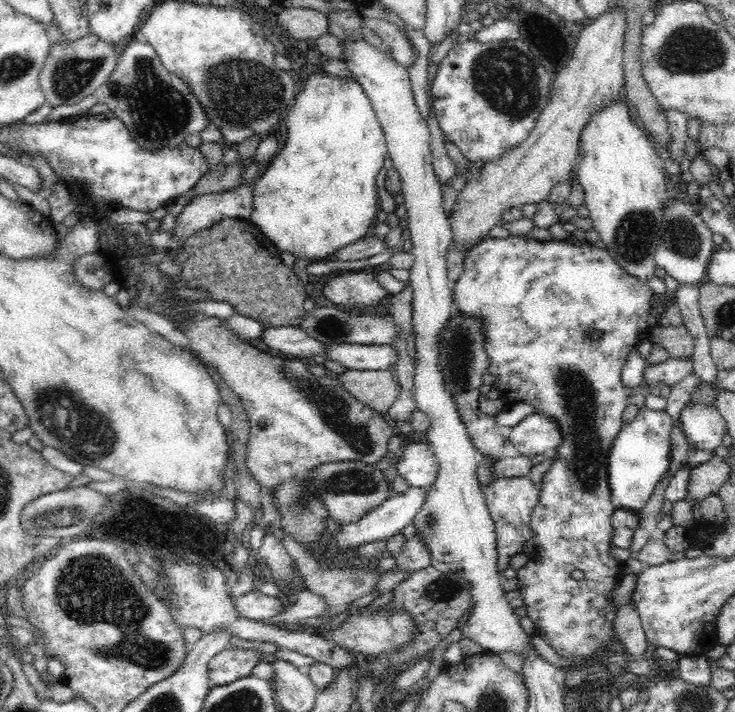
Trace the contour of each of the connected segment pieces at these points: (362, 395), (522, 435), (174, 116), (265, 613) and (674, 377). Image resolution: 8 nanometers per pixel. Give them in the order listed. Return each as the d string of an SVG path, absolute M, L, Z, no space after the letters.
M348 370L339 374L338 380L356 400L376 412L386 414L400 392L395 371L390 370Z
M531 413L511 428L508 440L520 454L534 457L560 446L562 433L555 420Z
M139 37L123 44L116 68L94 94L74 106L62 105L54 110L53 116L76 118L89 114L94 104L106 104L127 126L138 146L148 152L164 146L174 148L185 142L186 136L198 134L209 123L201 103L190 94L188 83L166 70L152 46Z
M252 589L246 594L235 597L234 605L240 617L261 621L284 612L288 602L281 596L268 596L257 589Z
M668 358L657 365L645 365L643 370L643 392L646 392L654 384L665 384L674 386L676 382L684 380L684 377L693 373L693 359L690 358Z

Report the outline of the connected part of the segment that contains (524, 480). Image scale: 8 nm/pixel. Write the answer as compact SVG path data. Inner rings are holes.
M529 477L498 478L484 489L486 505L498 537L496 547L498 547L500 572L510 567L512 556L522 553L526 542L533 540L533 532L530 528L531 515L540 500L540 492L540 485L534 485Z

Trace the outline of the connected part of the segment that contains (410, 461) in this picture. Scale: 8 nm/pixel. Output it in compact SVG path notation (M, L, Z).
M424 440L408 444L399 451L396 472L406 479L409 488L428 488L438 478L438 461Z

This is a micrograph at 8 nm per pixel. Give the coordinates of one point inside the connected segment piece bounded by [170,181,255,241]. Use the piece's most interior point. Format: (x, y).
(202, 212)

